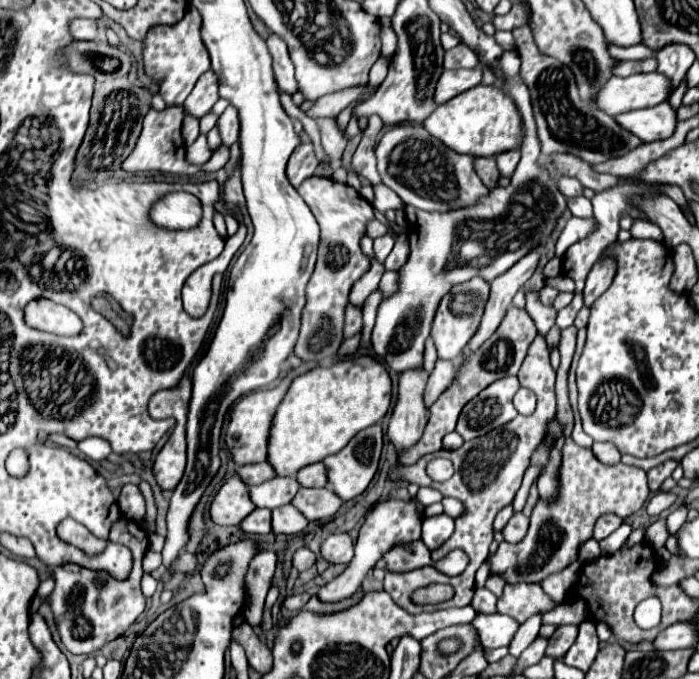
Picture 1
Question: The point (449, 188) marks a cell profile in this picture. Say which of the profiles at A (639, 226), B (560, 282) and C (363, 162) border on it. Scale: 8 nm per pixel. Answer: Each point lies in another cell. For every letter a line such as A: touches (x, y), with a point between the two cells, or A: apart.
A: apart
B: apart
C: touches (375, 161)

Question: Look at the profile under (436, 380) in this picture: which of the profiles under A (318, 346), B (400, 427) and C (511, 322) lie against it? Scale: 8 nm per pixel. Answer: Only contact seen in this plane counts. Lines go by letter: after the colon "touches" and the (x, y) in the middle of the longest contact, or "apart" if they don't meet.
A: apart
B: touches (425, 392)
C: touches (446, 386)

